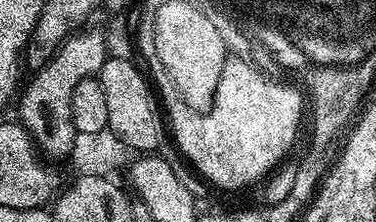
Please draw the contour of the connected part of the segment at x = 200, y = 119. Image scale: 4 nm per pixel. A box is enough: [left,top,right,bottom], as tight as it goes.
[145,58,298,190]

